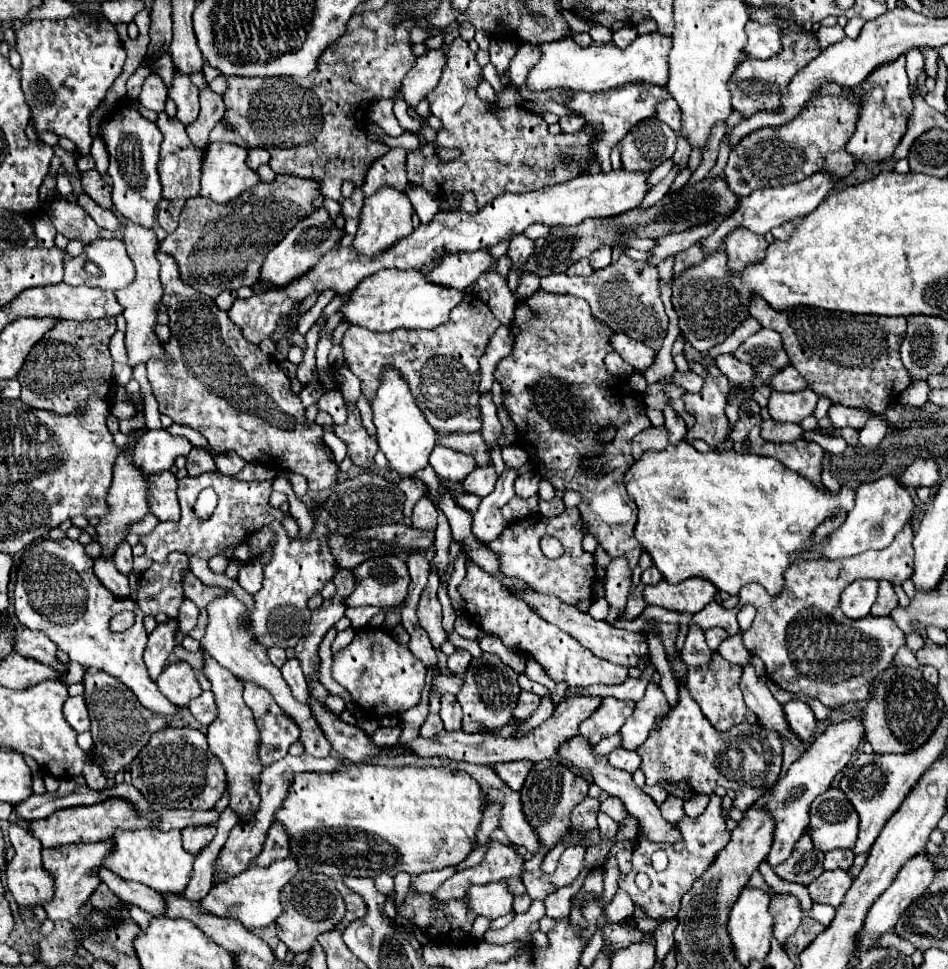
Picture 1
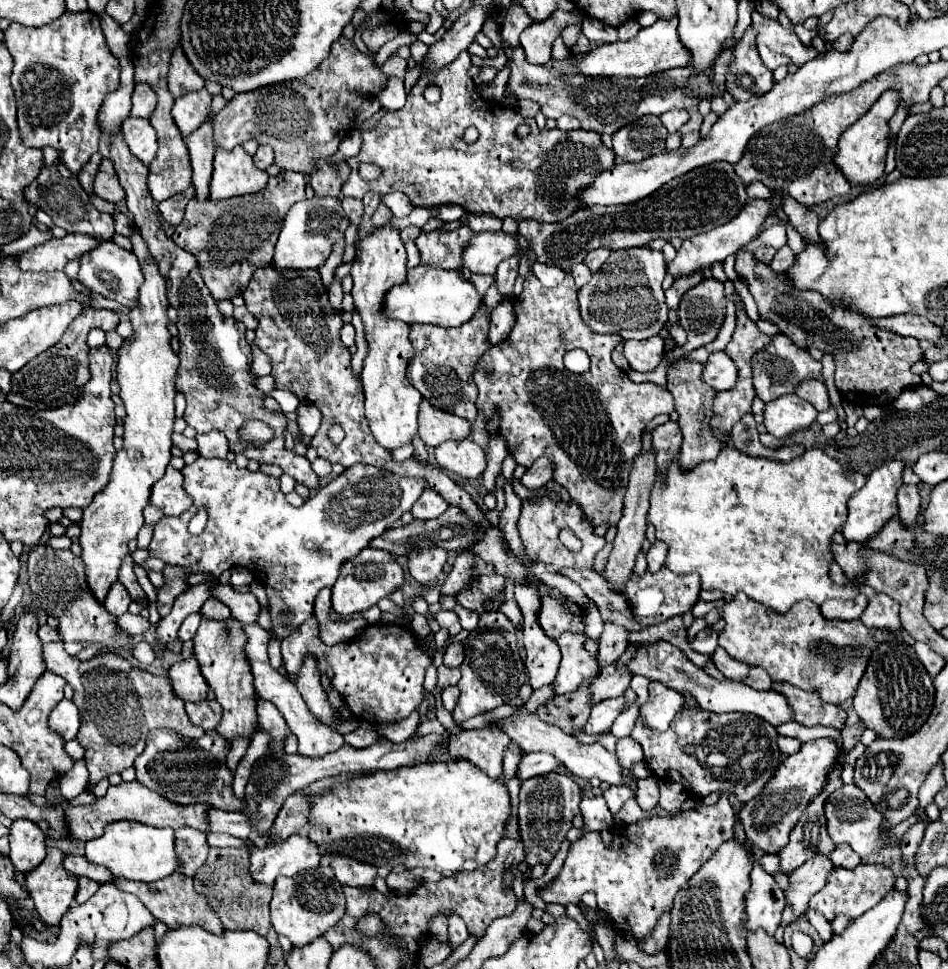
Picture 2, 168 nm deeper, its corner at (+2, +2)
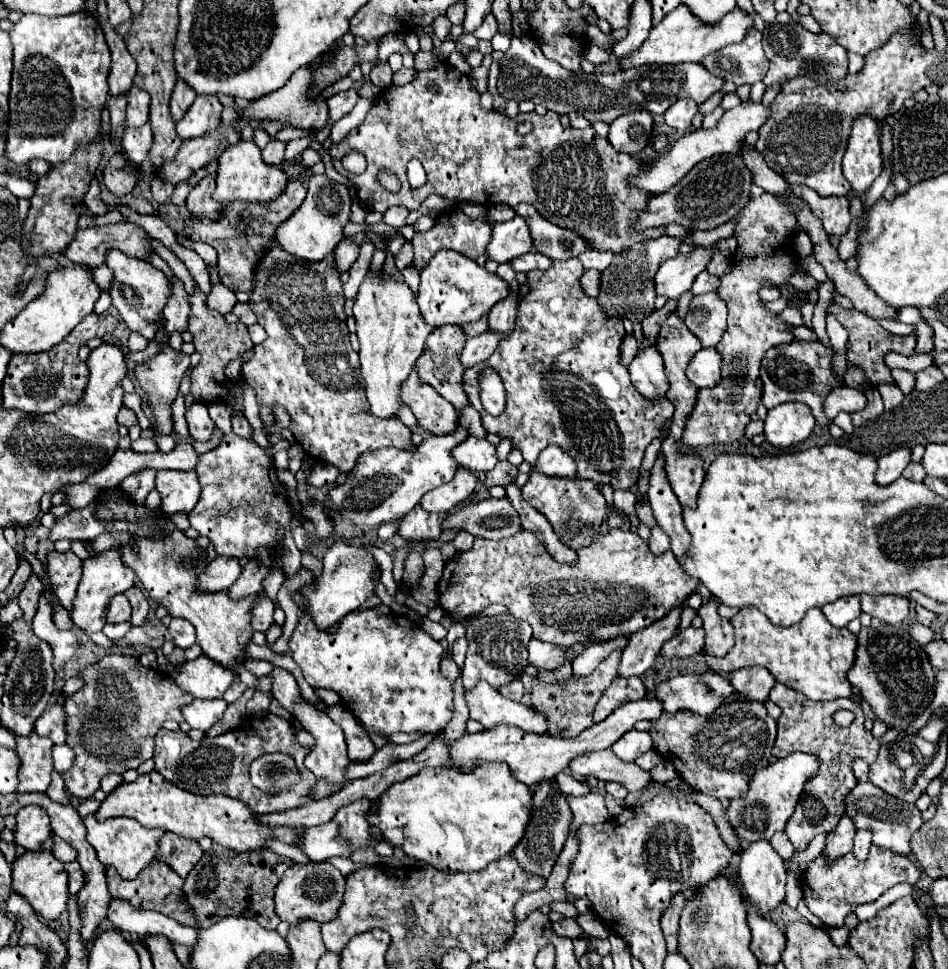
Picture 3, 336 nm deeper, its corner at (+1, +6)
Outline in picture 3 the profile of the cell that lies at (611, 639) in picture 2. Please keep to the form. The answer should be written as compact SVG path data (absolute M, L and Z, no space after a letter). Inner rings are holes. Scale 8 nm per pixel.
M614 651L608 659L604 659L590 675L586 677L568 677L566 683L554 681L550 685L544 685L538 677L532 679L532 689L530 689L530 705L540 711L546 717L548 723L548 733L552 737L576 737L584 729L592 727L592 713L602 697L602 693L610 687L612 679L618 675L618 665L620 665L620 651Z

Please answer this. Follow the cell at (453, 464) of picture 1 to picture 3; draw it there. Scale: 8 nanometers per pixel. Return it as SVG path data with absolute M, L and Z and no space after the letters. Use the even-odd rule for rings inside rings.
M472 435L468 437L468 441L460 443L452 451L452 457L456 459L458 465L474 469L476 473L488 473L498 463L496 447L484 437L472 437Z

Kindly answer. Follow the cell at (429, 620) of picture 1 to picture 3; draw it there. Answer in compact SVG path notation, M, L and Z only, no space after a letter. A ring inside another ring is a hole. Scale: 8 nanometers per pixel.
M420 505L400 519L400 535L408 541L434 541L440 537L446 513L428 513Z

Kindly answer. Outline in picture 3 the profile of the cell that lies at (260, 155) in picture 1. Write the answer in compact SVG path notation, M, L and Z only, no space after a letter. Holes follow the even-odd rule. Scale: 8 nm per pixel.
M270 141L266 145L266 149L262 151L262 159L268 161L268 165L282 165L284 151L286 151L286 143L282 143L282 141Z

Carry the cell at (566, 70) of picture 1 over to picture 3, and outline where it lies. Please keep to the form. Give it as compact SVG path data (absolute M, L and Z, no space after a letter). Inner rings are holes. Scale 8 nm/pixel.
M678 5L674 11L670 11L656 27L652 27L650 37L644 41L644 45L632 53L632 57L624 59L620 65L622 69L630 69L630 67L640 67L640 65L648 65L648 63L684 63L684 61L700 61L704 55L718 51L730 43L740 43L748 31L752 27L752 17L742 11L740 7L736 7L732 13L728 13L720 23L716 25L706 25L702 23L686 5Z

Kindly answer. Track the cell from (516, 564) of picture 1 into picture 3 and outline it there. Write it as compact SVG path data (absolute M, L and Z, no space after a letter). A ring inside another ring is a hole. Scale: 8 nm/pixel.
M532 469L530 479L522 487L522 497L532 507L536 507L550 521L550 525L564 525L568 517L580 517L580 521L584 521L586 527L580 531L580 537L574 541L574 551L580 549L580 545L588 543L588 533L592 533L592 529L600 529L606 517L606 499L602 497L598 485L586 479L564 481L564 477L546 477L538 469Z

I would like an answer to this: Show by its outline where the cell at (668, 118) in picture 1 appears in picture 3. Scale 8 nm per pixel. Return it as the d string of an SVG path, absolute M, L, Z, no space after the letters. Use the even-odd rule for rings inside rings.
M694 99L676 101L676 105L672 105L672 109L668 109L668 113L664 113L664 121L678 131L688 131L696 111L698 111L698 105Z

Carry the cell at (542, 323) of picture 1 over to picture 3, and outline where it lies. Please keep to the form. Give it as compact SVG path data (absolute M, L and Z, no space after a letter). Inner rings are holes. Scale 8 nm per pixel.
M578 259L552 261L550 269L528 273L530 293L518 307L514 333L508 341L500 341L484 365L464 371L462 387L480 413L482 427L510 437L512 447L520 449L530 465L544 447L558 445L574 457L580 479L630 489L638 481L646 447L672 417L672 405L666 397L656 405L644 405L632 389L628 367L620 363L622 321L604 313L598 301L582 291L582 273ZM484 369L494 369L504 381L506 409L498 417L488 415L480 403L478 379Z

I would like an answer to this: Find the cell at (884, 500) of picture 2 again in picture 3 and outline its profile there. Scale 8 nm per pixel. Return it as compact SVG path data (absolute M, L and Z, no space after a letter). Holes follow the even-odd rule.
M898 447L898 449L894 449L892 453L882 455L882 457L878 459L876 483L878 483L878 485L888 485L888 483L896 481L896 479L902 475L904 467L910 463L910 455L912 455L912 453L910 453L910 449L906 449L906 447Z

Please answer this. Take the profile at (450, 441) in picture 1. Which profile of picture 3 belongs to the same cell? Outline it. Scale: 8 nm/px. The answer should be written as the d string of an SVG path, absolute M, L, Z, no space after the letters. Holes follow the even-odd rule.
M416 367L406 377L406 381L400 385L400 399L412 409L418 423L430 431L430 433L450 433L450 429L456 427L458 411L454 405L448 405L436 389L432 389L428 383L424 383Z

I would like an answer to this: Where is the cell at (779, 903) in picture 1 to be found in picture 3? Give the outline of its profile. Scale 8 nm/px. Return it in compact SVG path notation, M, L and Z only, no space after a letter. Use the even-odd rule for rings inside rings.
M846 813L842 815L840 823L836 825L836 829L828 835L828 841L826 841L826 849L822 851L824 857L828 857L828 861L832 859L838 859L846 853L852 851L852 841L854 841L854 835L856 835L856 825L852 821L852 817L848 817Z

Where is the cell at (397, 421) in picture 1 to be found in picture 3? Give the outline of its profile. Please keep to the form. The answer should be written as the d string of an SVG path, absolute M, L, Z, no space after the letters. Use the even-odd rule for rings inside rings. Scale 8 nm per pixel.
M368 273L364 283L360 285L358 297L354 301L354 317L356 317L356 335L360 339L360 365L362 377L366 381L366 395L376 417L388 419L396 415L400 409L400 383L412 371L416 359L424 351L424 343L428 335L434 331L430 327L414 303L414 295L406 283L398 283L388 279L382 273L378 279L374 273Z

